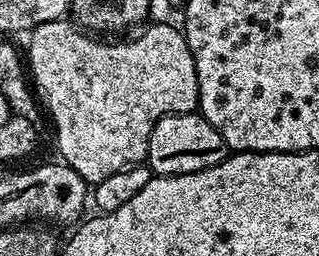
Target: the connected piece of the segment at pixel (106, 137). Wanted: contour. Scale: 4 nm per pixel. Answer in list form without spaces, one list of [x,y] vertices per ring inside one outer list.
[[[67,19],[41,23],[30,30],[31,46],[27,53],[25,49],[30,80],[35,80],[35,89],[55,124],[55,145],[63,156],[62,164],[68,165],[88,186],[100,185],[109,175],[146,162],[149,135],[162,117],[193,113],[199,108],[197,71],[186,36],[171,25],[150,25],[132,41],[96,39]]]

